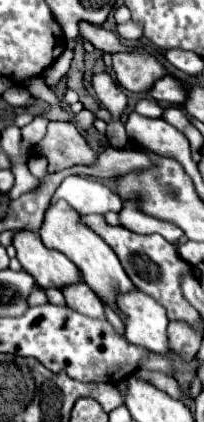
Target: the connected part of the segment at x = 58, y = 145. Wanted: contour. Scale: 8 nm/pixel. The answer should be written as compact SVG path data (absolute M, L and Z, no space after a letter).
M49 122L45 138L33 148L33 154L41 154L49 160L49 174L77 164L91 166L97 160L95 150L69 122Z

